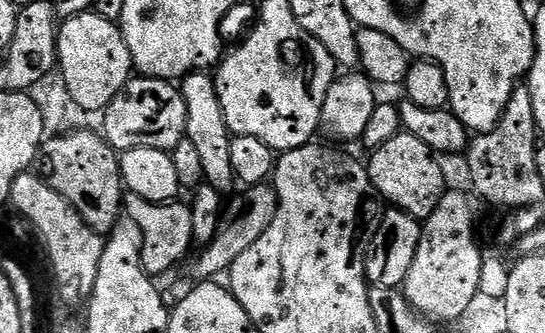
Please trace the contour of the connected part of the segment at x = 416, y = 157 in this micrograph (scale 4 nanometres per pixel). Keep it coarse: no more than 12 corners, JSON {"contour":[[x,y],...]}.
{"contour":[[404,131],[372,150],[369,179],[424,219],[447,192],[433,150]]}

